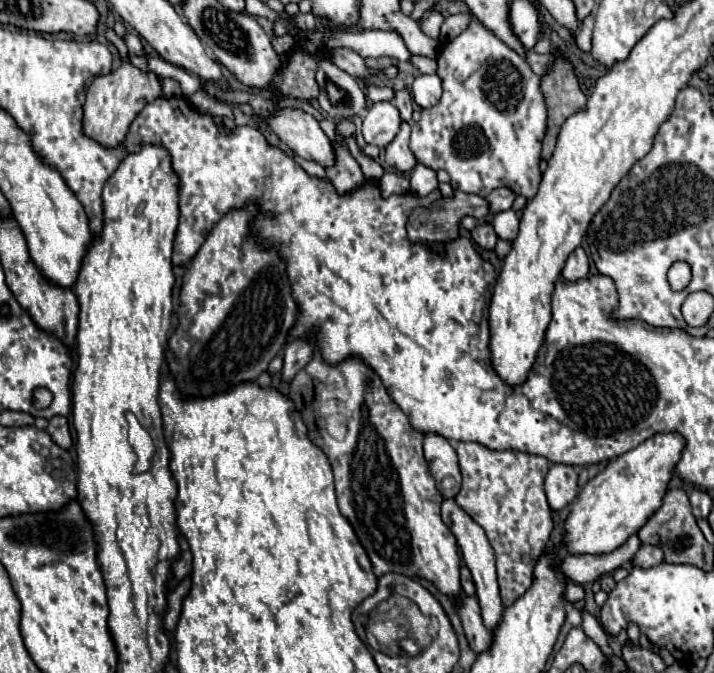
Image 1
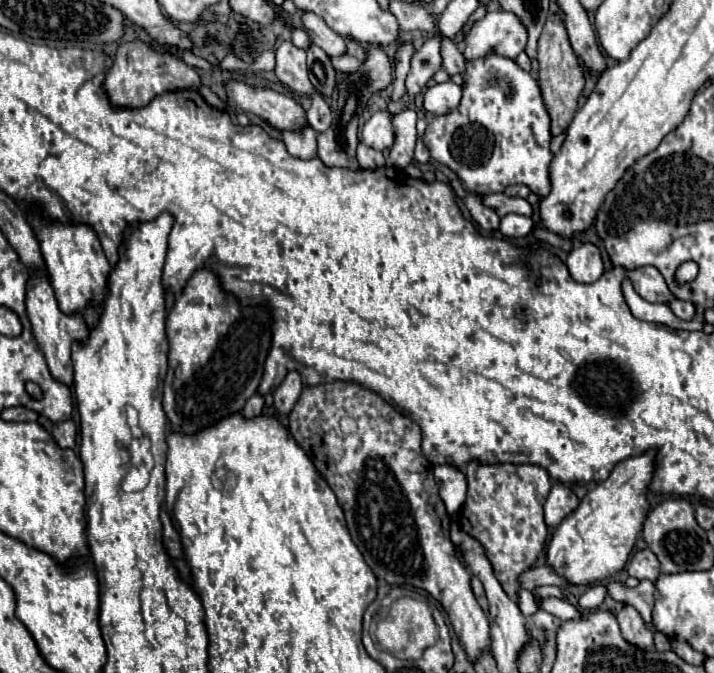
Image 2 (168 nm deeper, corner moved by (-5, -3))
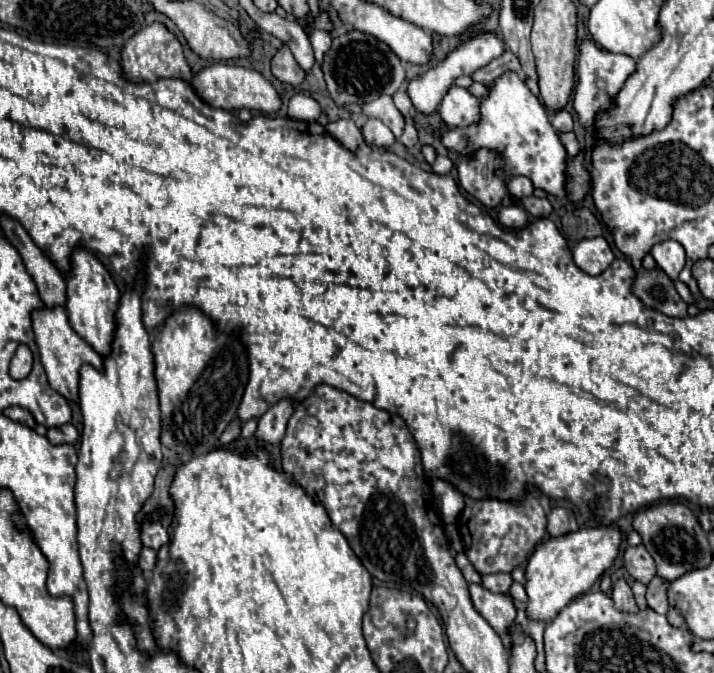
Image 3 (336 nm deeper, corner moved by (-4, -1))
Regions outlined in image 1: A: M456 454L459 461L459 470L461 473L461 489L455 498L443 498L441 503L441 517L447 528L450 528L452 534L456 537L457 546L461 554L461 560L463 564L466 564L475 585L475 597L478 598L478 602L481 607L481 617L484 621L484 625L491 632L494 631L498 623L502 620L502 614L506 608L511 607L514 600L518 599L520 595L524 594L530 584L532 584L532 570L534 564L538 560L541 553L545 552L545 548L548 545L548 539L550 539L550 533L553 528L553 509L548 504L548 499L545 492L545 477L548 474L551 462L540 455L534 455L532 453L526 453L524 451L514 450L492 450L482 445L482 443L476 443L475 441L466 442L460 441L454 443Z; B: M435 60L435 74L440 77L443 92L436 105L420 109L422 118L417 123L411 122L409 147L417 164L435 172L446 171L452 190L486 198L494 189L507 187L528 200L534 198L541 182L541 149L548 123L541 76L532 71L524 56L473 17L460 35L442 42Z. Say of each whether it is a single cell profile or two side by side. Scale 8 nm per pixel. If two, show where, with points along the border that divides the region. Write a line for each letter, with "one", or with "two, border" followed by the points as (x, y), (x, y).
A: two, border (455, 498), (455, 502), (483, 530), (491, 546), (501, 606), (504, 610)
B: one

